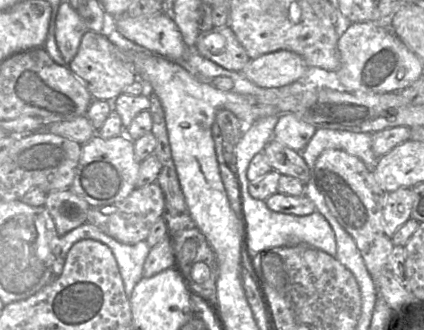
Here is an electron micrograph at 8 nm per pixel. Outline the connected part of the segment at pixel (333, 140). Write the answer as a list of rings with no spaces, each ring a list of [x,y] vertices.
[[[319,128],[316,130],[312,139],[305,147],[305,149],[299,152],[305,159],[310,168],[313,167],[318,156],[326,149],[337,149],[345,151],[346,153],[359,158],[371,172],[374,172],[378,157],[374,154],[372,149],[373,133],[369,132],[350,132],[344,130],[334,130]]]

